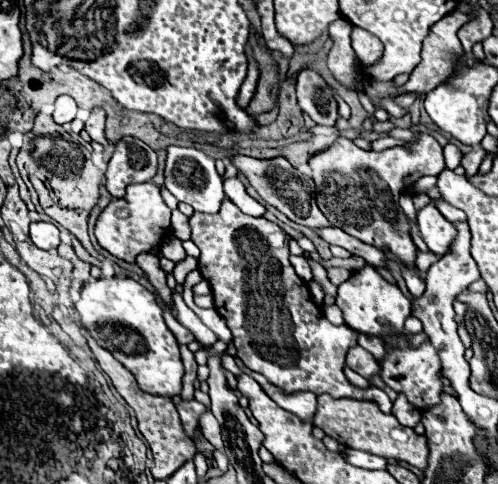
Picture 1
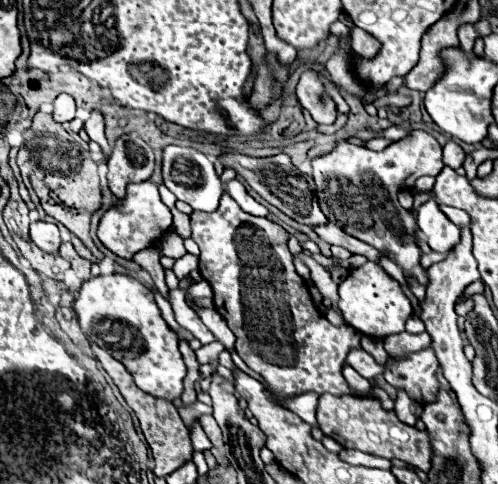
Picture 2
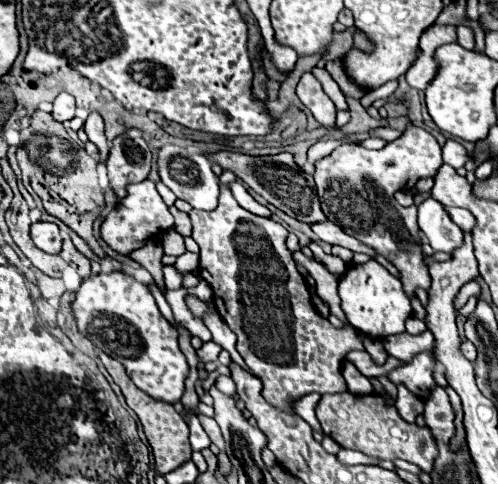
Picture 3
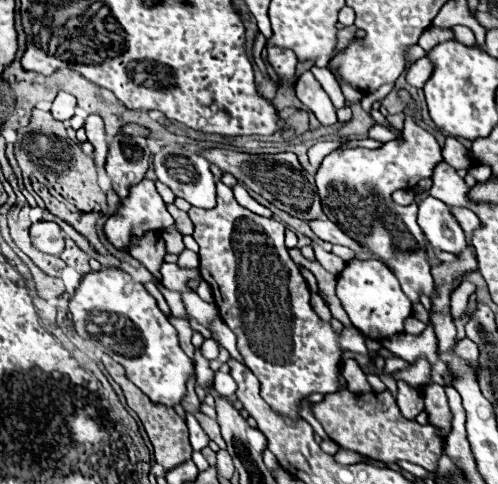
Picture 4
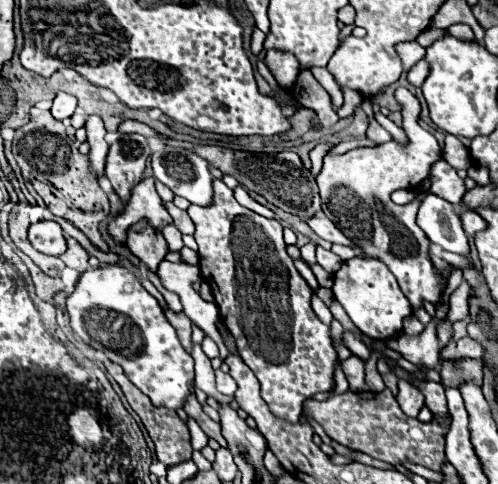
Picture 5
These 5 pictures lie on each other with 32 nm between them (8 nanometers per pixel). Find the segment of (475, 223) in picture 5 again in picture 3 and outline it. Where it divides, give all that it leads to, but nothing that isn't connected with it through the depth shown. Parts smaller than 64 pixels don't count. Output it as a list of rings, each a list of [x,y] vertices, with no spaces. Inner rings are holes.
[[[446,208],[446,212],[448,212],[448,216],[452,216],[452,222],[454,224],[458,224],[462,230],[472,230],[472,226],[474,226],[474,218],[472,218],[472,214],[468,212],[468,210],[462,210],[462,208]]]

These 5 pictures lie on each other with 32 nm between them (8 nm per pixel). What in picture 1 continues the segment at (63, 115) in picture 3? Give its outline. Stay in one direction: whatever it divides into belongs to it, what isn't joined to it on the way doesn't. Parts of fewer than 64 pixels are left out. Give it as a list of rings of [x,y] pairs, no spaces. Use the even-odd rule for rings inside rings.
[[[60,96],[54,104],[54,122],[56,124],[66,124],[72,122],[76,116],[76,102],[70,96]]]

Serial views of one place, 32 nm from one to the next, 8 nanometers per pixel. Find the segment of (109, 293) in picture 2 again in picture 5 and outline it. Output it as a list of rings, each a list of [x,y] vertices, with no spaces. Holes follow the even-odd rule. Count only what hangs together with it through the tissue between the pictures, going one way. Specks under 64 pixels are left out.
[[[100,266],[86,270],[76,290],[68,296],[66,308],[72,330],[90,346],[104,348],[104,354],[120,364],[152,404],[180,408],[194,384],[194,360],[182,348],[174,326],[166,320],[158,300],[122,266]]]

